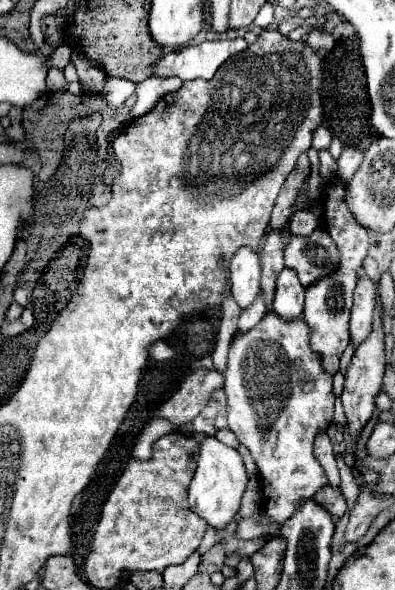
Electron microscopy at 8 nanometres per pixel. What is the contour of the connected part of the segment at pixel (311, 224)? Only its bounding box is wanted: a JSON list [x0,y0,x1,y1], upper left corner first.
[290,211,318,235]

